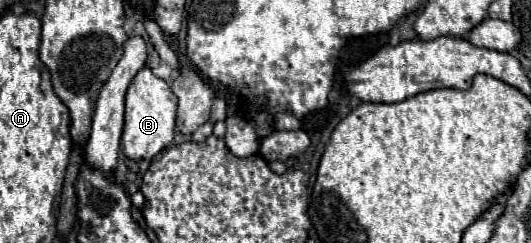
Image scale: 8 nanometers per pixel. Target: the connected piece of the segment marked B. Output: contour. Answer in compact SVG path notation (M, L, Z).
M143 67L131 81L127 89L127 103L125 103L125 127L121 135L121 149L123 153L133 159L153 159L161 153L175 137L175 111L177 111L177 97L173 95L169 83L157 77L149 67Z

